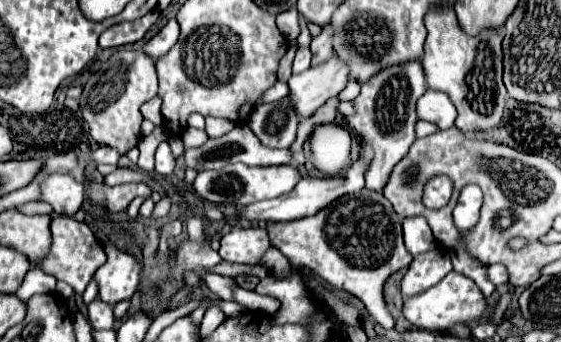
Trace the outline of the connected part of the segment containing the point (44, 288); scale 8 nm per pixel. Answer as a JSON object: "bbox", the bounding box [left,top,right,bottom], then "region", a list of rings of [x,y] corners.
{"bbox":[16,266,56,302],"region":[[[34,266],[34,268],[30,268],[30,272],[26,274],[26,278],[24,278],[22,286],[18,288],[16,296],[18,296],[20,300],[24,300],[24,302],[26,302],[26,300],[28,300],[30,296],[34,296],[34,294],[54,292],[54,286],[56,286],[54,276],[44,274],[38,266]]]}

